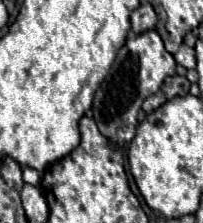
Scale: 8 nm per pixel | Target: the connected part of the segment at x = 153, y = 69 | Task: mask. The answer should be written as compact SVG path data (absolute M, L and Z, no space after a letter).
M146 30L142 34L130 34L122 50L118 50L118 56L112 64L110 74L98 88L94 96L92 116L98 124L98 130L114 144L124 146L122 140L132 140L134 130L138 126L138 110L150 94L158 92L160 84L166 76L172 76L176 70L174 56L166 52L164 42L156 30Z

